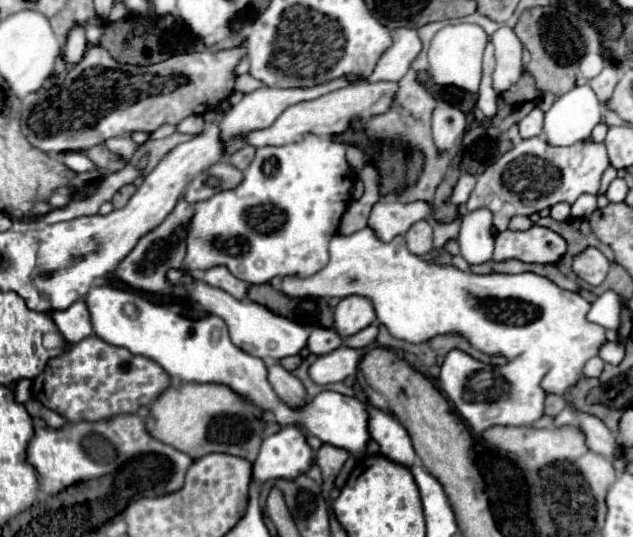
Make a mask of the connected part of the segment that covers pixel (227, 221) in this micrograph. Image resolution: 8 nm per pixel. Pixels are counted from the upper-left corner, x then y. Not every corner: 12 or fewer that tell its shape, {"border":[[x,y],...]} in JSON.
{"border":[[345,145],[259,147],[193,203],[185,267],[313,275],[351,199]]}

